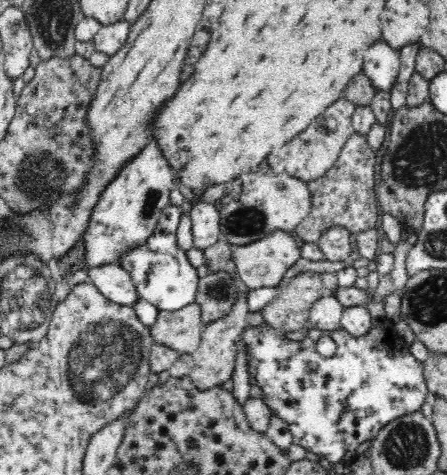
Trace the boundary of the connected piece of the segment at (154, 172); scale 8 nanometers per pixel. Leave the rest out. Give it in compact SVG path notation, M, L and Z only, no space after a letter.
M153 139L125 162L99 194L97 205L93 208L87 232L83 235L87 251L83 269L119 263L125 253L145 245L148 237L156 231L159 218L169 204L174 178L171 164Z

